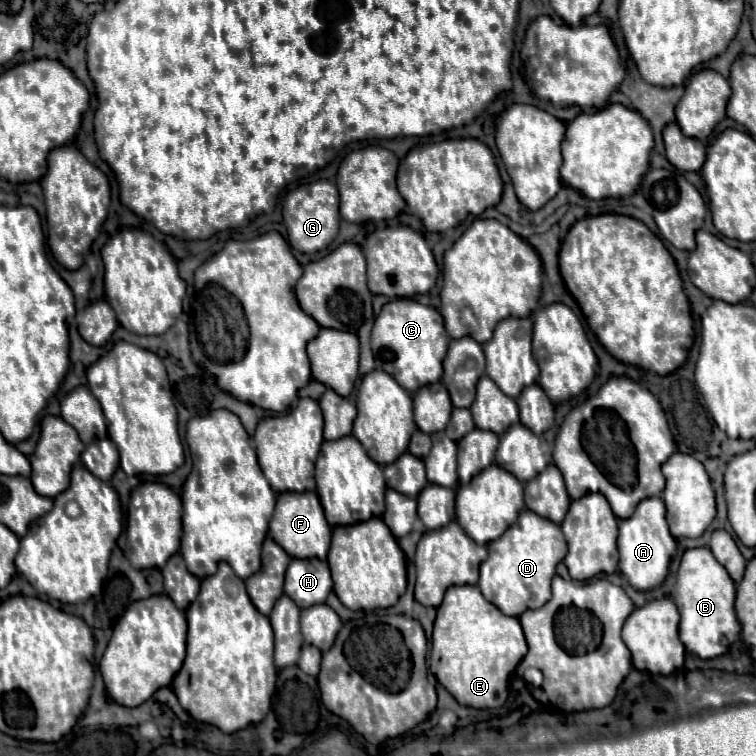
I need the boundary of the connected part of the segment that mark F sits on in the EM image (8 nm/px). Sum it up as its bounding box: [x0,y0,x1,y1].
[269,491,331,559]

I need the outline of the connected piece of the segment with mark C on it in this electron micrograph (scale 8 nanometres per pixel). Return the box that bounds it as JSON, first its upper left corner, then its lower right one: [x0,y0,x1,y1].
[371,299,449,391]

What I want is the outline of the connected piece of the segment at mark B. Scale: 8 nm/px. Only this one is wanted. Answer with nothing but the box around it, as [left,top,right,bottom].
[671,547,741,659]

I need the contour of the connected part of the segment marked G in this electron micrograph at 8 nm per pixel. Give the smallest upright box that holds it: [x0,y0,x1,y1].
[283,179,339,253]

